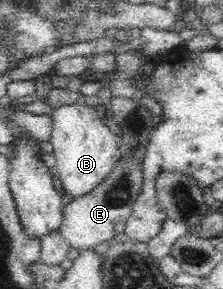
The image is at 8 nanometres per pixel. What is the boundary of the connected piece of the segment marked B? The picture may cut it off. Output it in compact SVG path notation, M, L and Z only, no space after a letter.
M84 104L60 106L50 116L50 123L51 118L56 118L56 128L50 140L56 159L54 170L61 180L62 192L71 194L74 199L80 198L112 172L119 158L118 137L100 122L100 116L94 108L86 108Z

